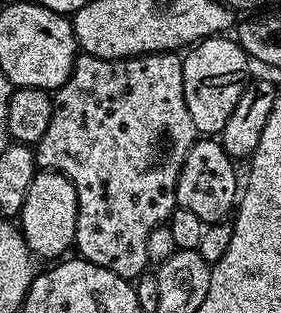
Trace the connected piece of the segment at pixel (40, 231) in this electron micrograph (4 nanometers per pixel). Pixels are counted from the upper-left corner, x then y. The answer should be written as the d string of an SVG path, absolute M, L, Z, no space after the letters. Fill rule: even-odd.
M38 169L19 213L19 229L25 243L38 259L57 260L77 241L77 197L75 184L58 170Z

